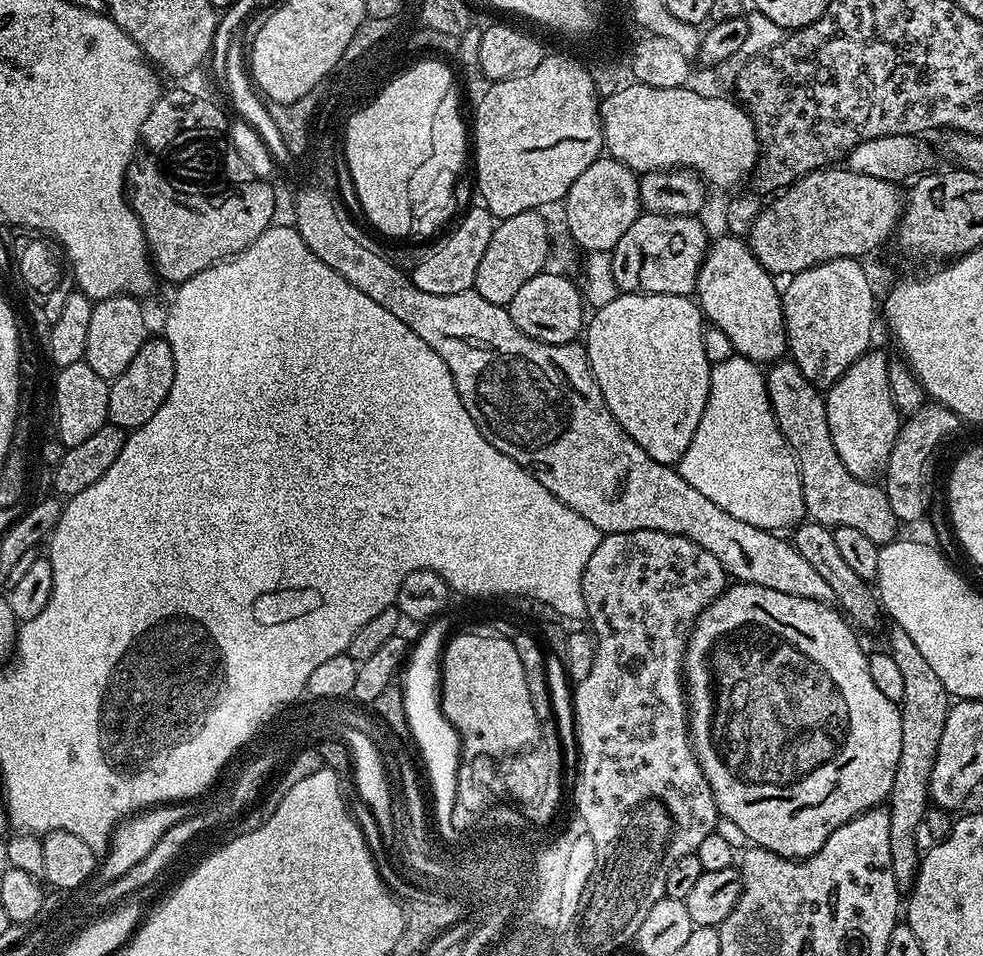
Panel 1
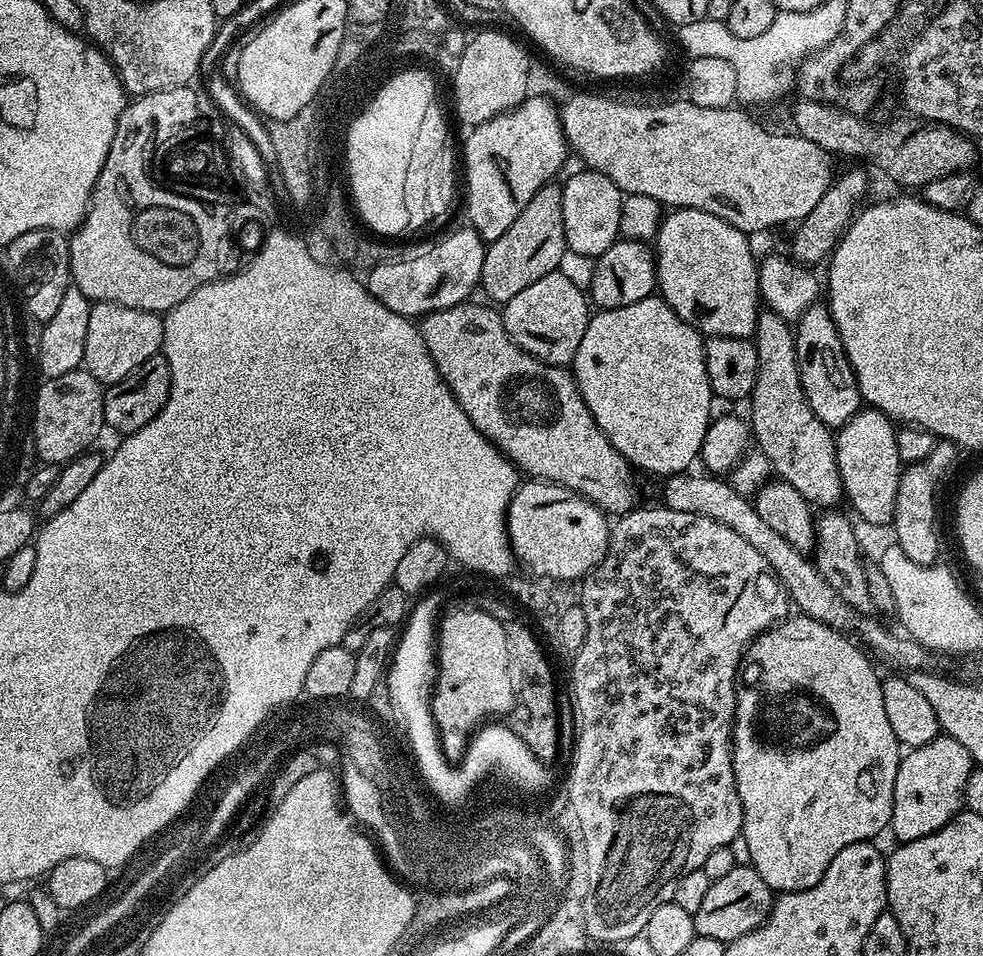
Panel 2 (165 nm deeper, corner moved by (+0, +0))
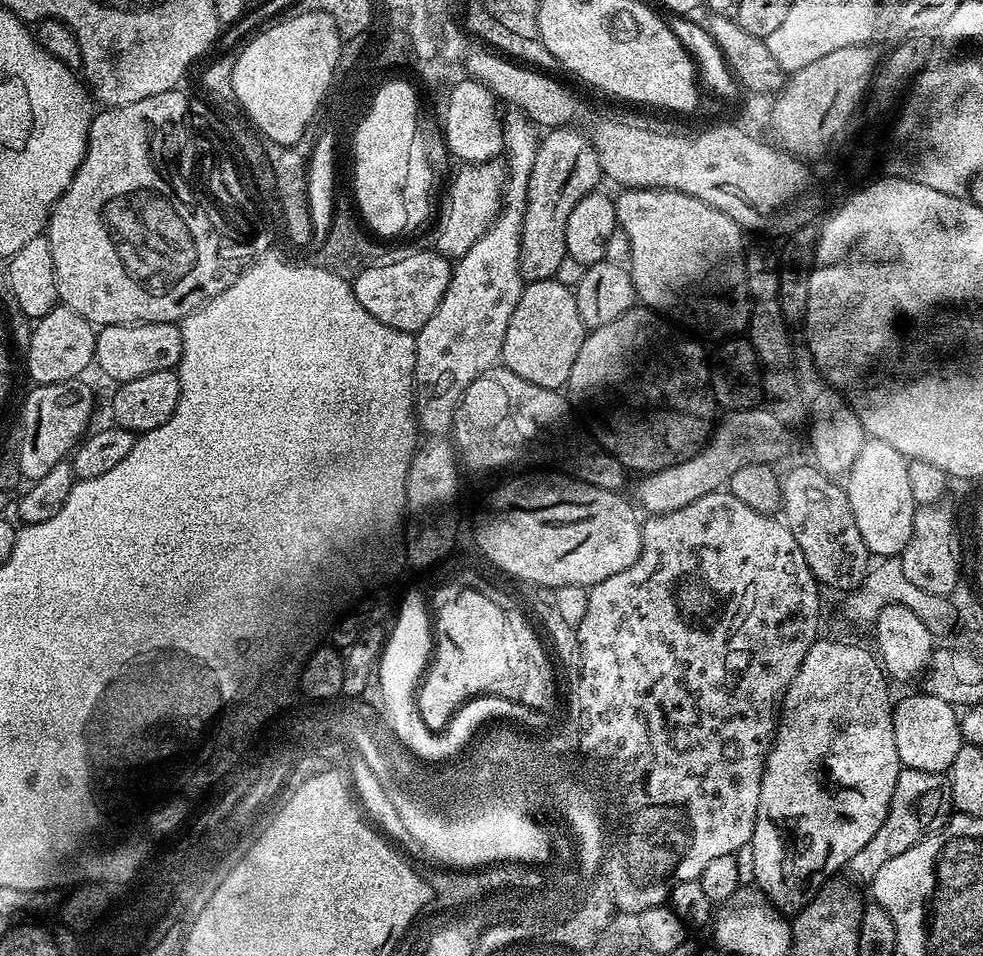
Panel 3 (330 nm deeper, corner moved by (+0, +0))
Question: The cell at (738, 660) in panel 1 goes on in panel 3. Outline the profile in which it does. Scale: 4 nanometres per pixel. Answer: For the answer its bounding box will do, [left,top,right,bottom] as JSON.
[751,638,902,914]

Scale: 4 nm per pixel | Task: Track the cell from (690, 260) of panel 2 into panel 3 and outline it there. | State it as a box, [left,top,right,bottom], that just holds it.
[615,188,749,333]

